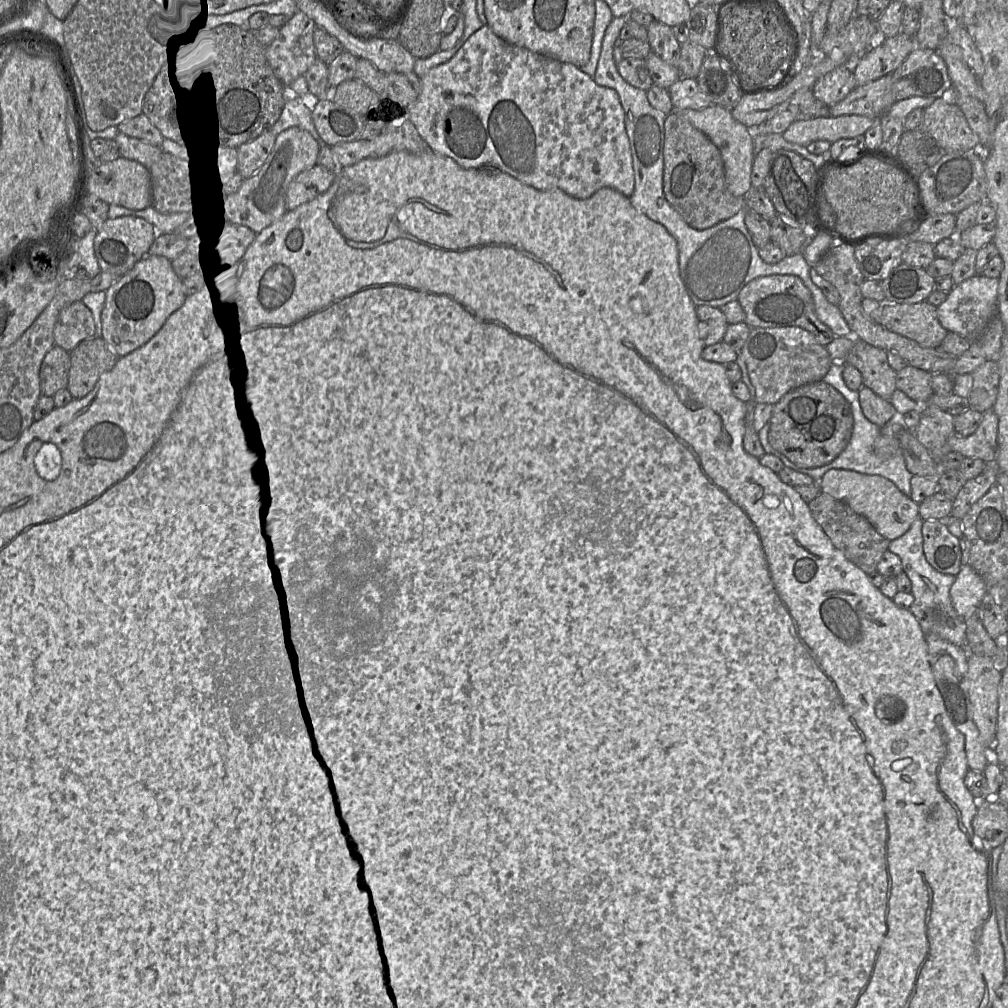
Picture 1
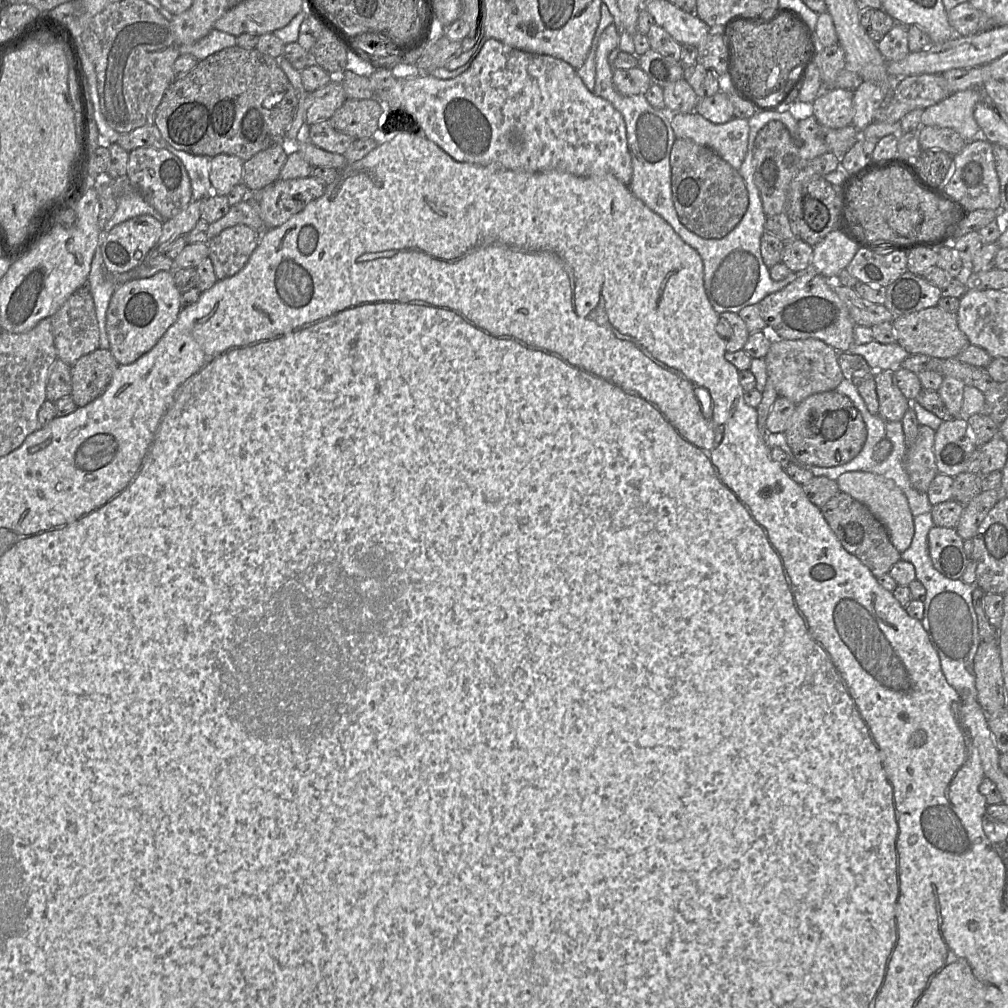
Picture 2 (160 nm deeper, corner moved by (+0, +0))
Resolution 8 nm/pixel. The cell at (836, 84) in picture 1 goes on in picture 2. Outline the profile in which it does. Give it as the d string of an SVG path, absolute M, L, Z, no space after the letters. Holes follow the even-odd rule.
M835 88L823 90L813 101L813 115L819 125L841 129L852 124L854 92Z

